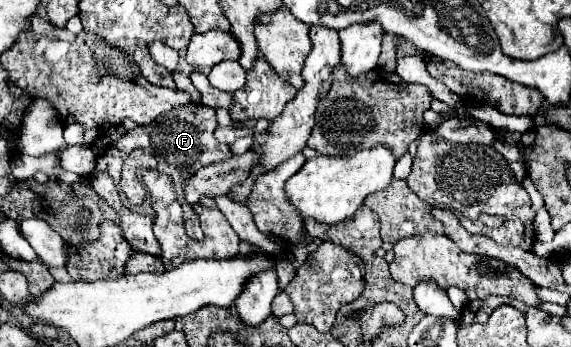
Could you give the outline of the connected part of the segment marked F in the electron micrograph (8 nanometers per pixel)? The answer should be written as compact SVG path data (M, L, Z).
M191 104L191 106L183 106L183 108L179 108L179 110L165 112L165 114L157 116L157 120L153 120L151 124L147 124L147 126L137 126L135 130L127 132L119 142L115 142L115 144L107 150L107 154L101 154L101 156L97 158L97 170L99 170L99 172L107 172L107 174L112 177L124 206L142 214L153 214L150 195L146 196L142 204L130 207L130 202L122 192L119 183L124 162L123 156L129 154L129 152L135 150L135 148L145 148L145 150L153 152L153 140L161 140L161 144L155 144L155 158L157 158L159 170L161 170L163 174L171 176L171 180L173 180L173 188L175 188L177 200L179 200L179 204L181 204L181 208L183 208L185 234L193 239L202 241L204 234L196 213L191 210L191 204L189 204L187 200L183 200L183 182L187 180L187 176L193 176L193 172L197 172L199 168L209 166L209 164L213 164L213 162L219 162L219 160L225 160L225 158L231 158L229 146L219 144L219 142L215 140L215 136L213 136L215 128L217 128L215 110L205 108L205 106L201 106L201 104Z

